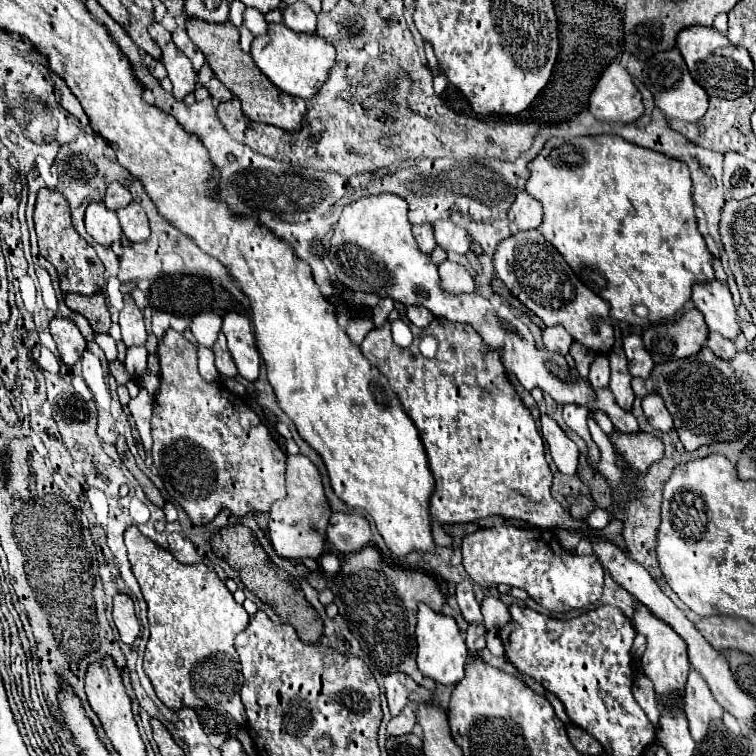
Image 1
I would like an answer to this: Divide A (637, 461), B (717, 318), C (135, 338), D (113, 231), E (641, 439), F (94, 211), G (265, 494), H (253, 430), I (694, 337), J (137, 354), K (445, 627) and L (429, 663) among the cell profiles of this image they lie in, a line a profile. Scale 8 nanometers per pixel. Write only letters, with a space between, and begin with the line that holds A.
A E
B
C
D F
G H
I
J
K L

